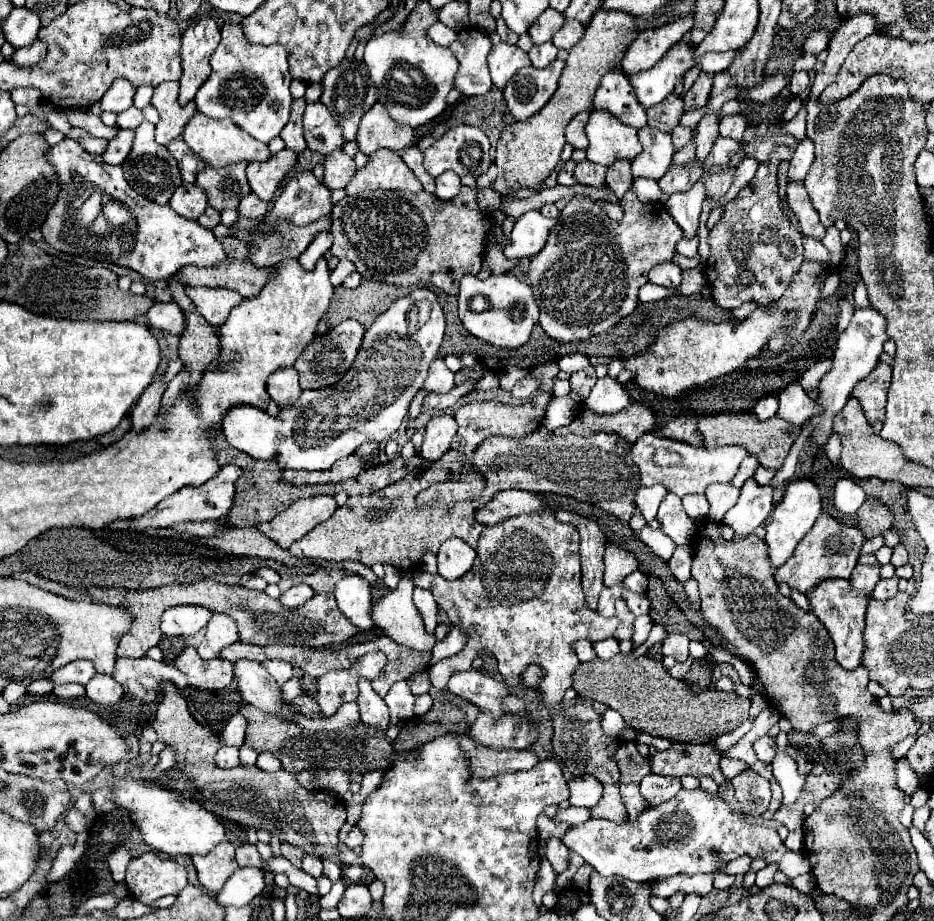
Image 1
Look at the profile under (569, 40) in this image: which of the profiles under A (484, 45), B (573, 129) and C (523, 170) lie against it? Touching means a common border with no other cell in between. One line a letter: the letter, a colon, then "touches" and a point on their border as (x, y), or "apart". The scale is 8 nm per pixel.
A: apart
B: apart
C: touches (580, 39)

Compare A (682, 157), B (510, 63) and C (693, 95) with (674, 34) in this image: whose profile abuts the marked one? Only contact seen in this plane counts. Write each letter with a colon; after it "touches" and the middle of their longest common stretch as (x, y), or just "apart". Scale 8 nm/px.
A: apart
B: apart
C: apart

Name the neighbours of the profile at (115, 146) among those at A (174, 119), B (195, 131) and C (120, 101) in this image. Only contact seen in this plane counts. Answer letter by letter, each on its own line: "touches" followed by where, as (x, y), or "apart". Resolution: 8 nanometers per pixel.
A: apart
B: apart
C: apart

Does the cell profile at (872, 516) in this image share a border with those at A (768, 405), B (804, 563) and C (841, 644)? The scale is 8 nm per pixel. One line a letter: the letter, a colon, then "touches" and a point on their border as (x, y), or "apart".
A: apart
B: touches (861, 532)
C: apart

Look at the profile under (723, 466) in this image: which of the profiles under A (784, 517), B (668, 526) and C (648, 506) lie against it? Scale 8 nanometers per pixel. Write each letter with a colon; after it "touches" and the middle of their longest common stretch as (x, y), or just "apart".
A: apart
B: touches (675, 494)
C: touches (656, 484)

